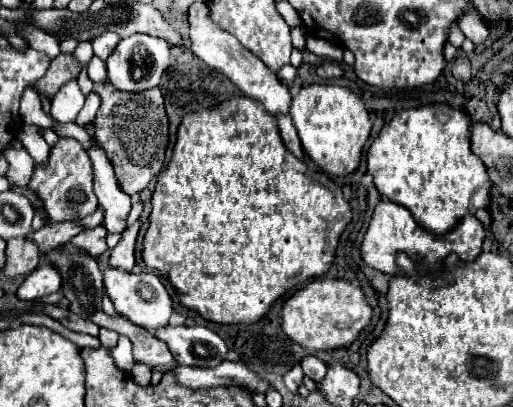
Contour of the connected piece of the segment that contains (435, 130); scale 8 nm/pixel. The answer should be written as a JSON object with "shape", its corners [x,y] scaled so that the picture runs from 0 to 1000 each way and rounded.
{"shape":[[[877,258],[776,273],[725,346],[713,396],[741,479],[788,504],[819,558],[850,577],[865,577],[904,528],[955,504],[947,410],[916,371],[916,297]]]}

